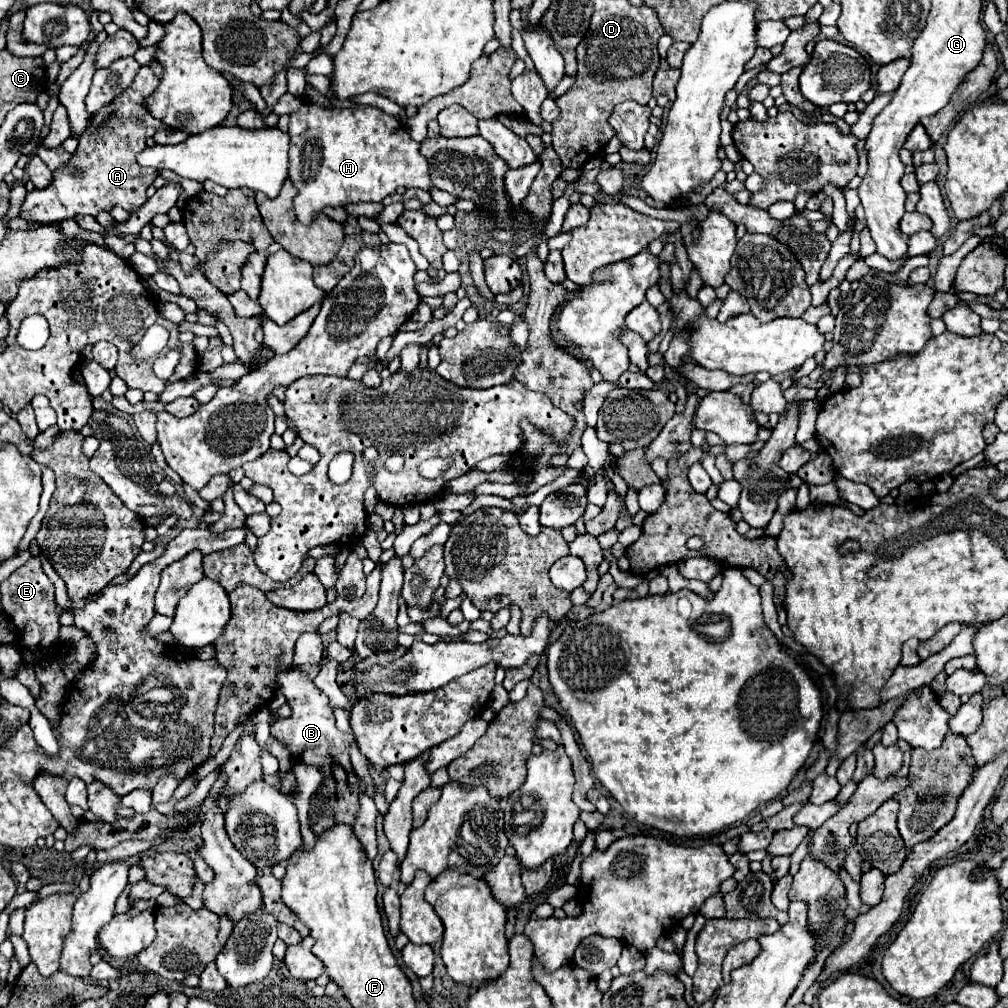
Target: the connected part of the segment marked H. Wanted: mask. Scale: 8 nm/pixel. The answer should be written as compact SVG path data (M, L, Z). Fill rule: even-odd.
M303 100L301 108L291 114L289 136L291 136L291 146L289 146L289 178L293 180L295 188L299 190L299 194L295 196L293 204L295 204L295 212L297 212L297 216L299 216L301 222L311 222L313 216L315 216L317 212L321 212L325 206L343 206L343 204L355 204L355 202L381 202L385 196L395 194L395 190L397 190L399 186L403 186L403 188L421 188L421 190L425 190L425 192L429 192L429 190L433 188L431 176L429 176L429 162L427 162L425 156L421 156L421 152L419 152L419 142L415 142L415 140L407 134L405 126L403 126L397 118L385 114L381 108L375 108L375 106L353 106L353 108L335 108L335 106L331 106L331 108L323 108L323 106L315 104L315 102Z

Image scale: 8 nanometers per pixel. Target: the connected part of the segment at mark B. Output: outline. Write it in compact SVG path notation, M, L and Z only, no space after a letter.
M287 666L285 670L277 672L277 688L287 696L287 702L293 710L291 718L277 720L271 726L271 734L283 742L295 760L301 760L305 764L315 764L325 772L325 780L321 784L321 794L325 796L325 802L333 808L333 818L343 824L353 824L355 814L359 810L359 778L351 768L349 762L349 744L353 742L351 734L345 734L337 730L335 716L329 708L327 696L313 684L309 676L305 676L299 668Z

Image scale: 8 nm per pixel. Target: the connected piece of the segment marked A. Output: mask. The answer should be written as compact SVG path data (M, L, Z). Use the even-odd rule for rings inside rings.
M141 66L133 84L91 118L87 136L79 138L79 148L69 166L63 166L53 174L55 180L51 188L33 190L25 196L19 218L27 220L29 224L49 226L75 216L95 216L97 212L109 210L113 206L121 206L127 212L139 208L139 204L147 200L145 190L159 174L155 168L143 168L135 164L135 156L145 148L147 138L151 138L157 130L167 130L163 122L149 116L147 108L143 108L143 100L157 88L157 84L159 78L155 72L149 66ZM75 170L81 174L75 176Z

